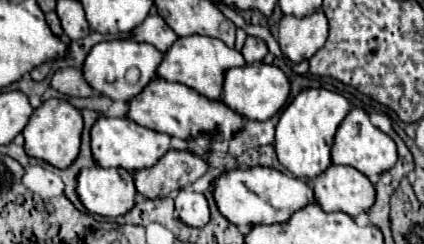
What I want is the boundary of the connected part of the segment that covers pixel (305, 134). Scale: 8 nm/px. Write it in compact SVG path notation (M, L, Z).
M326 89L302 91L280 115L276 127L276 141L274 141L278 161L296 177L314 179L322 175L332 165L330 149L334 143L334 133L348 115L348 111L350 111L350 103L334 91L326 91Z

